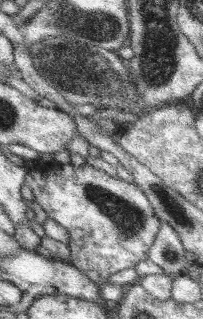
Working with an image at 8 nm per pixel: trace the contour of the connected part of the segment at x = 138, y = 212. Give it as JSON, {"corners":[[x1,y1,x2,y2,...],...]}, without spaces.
{"corners":[[88,163,81,167,61,165,61,168,36,165,27,170,24,184,32,191,34,202,41,206,48,218,67,230,71,265,95,284,105,284,111,274,117,274,125,268,135,268,139,262,148,259,149,249,159,233,162,222,155,215,145,194,135,184,129,184,119,177,111,177]]}

